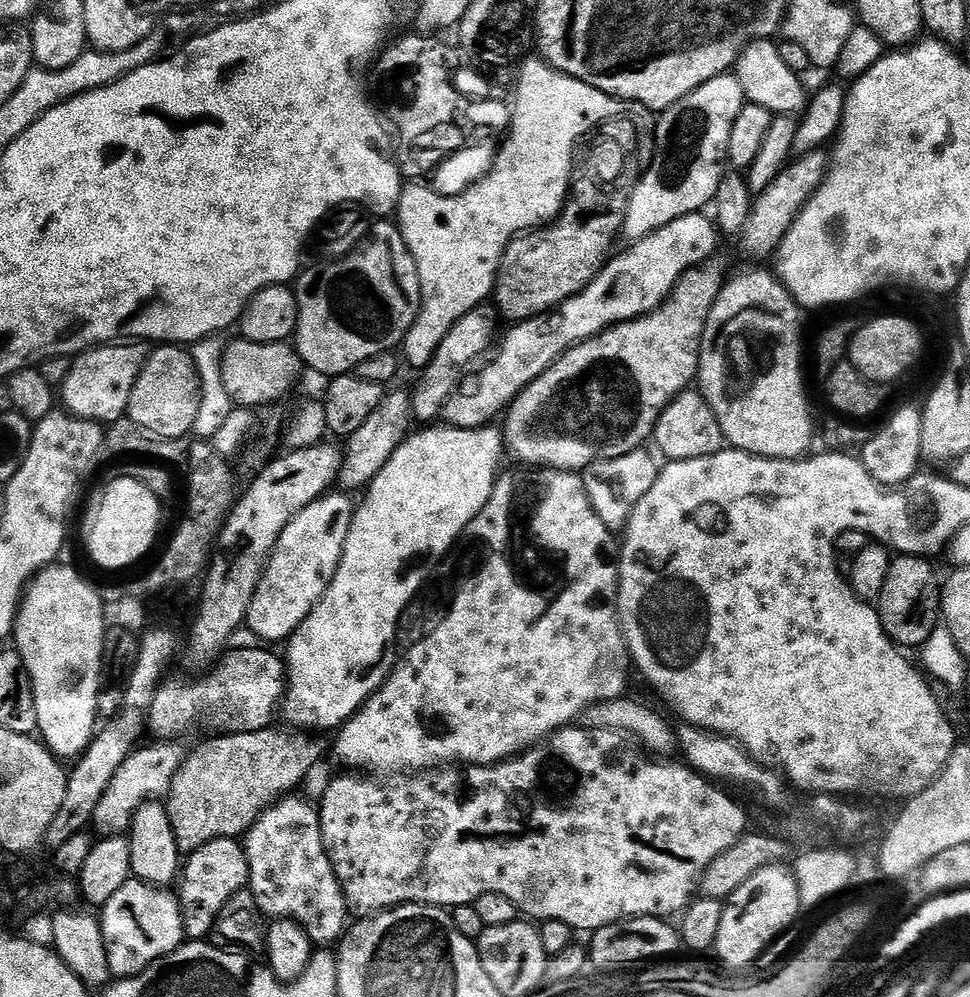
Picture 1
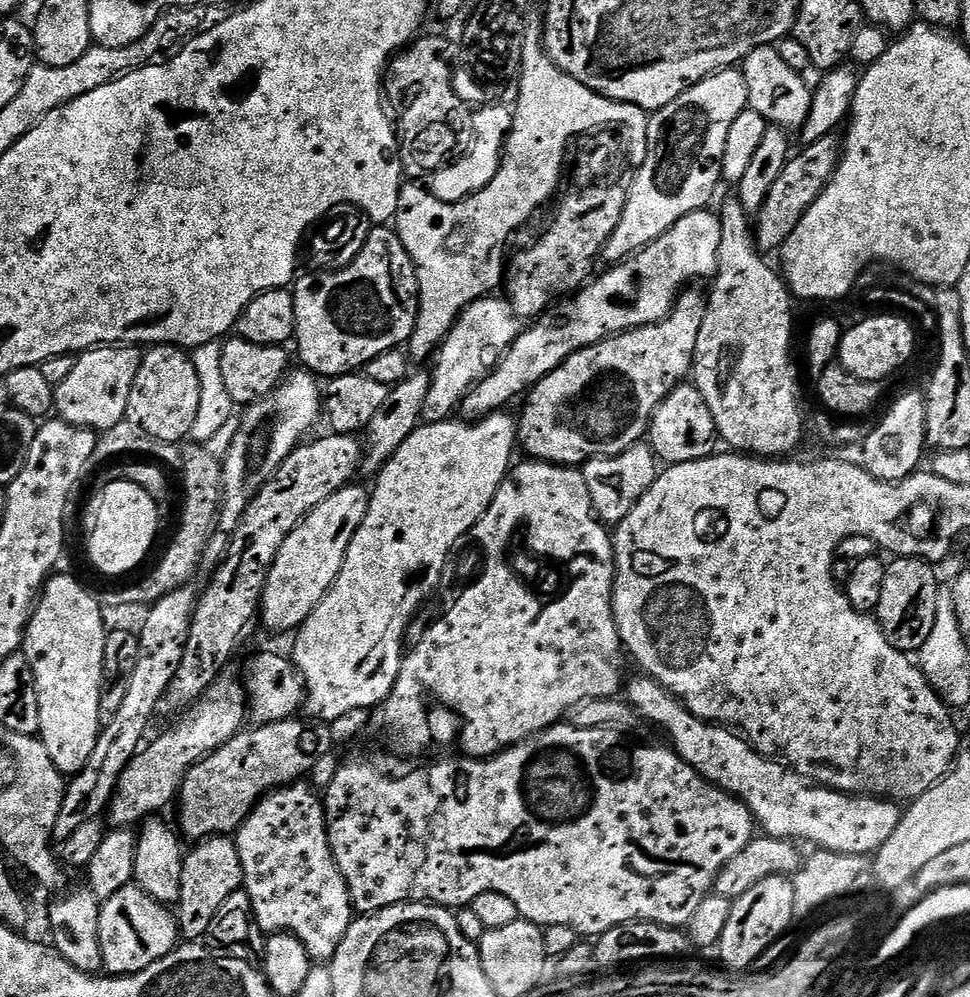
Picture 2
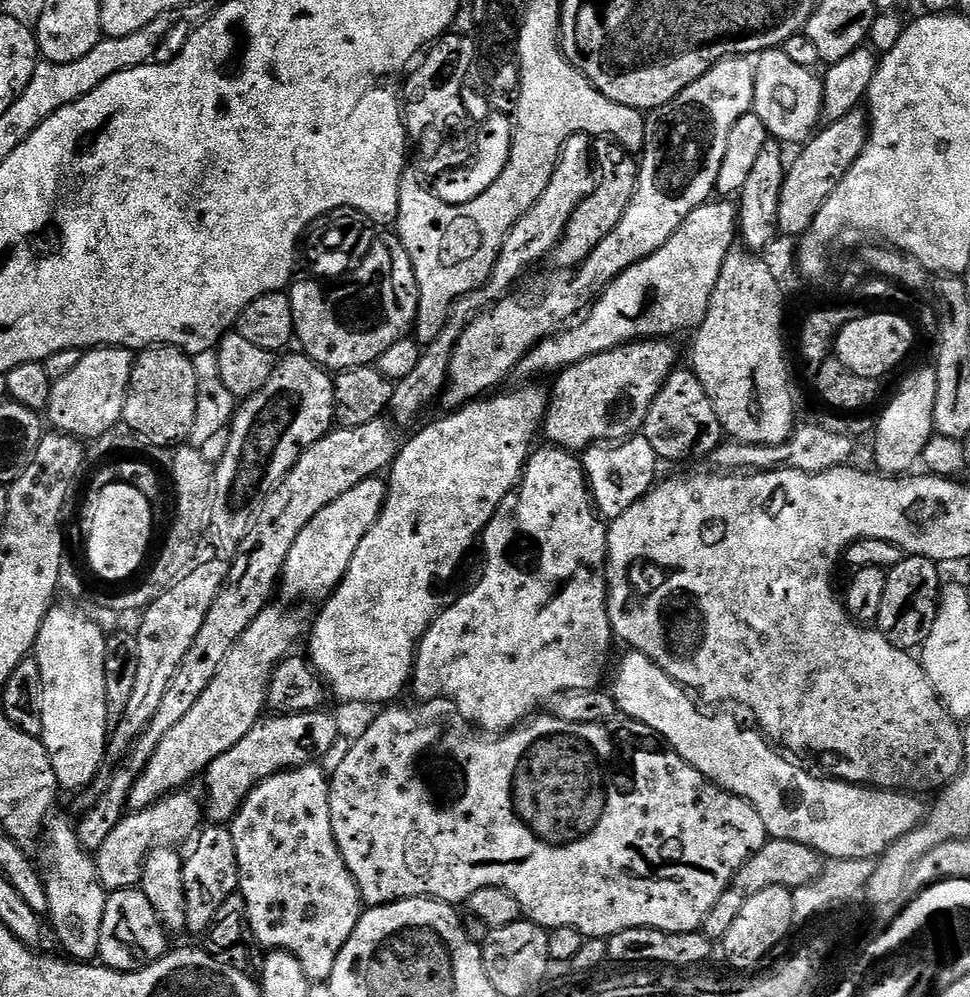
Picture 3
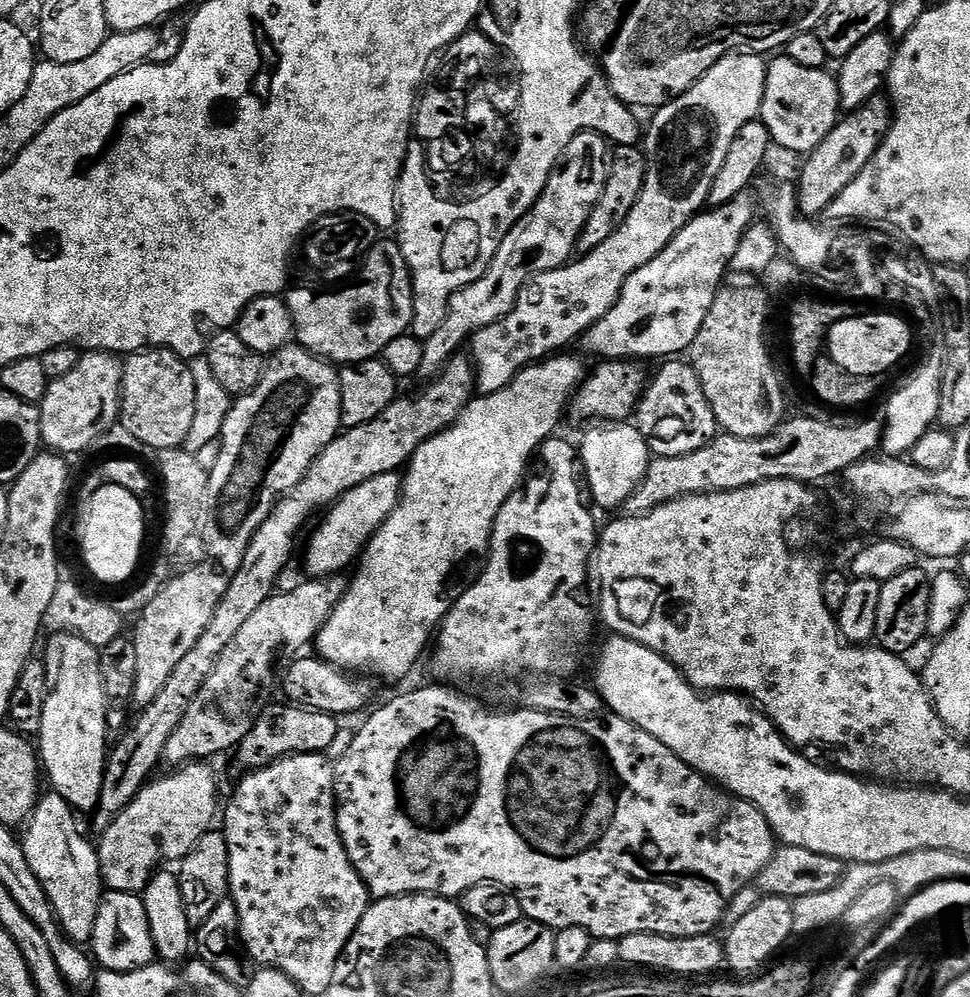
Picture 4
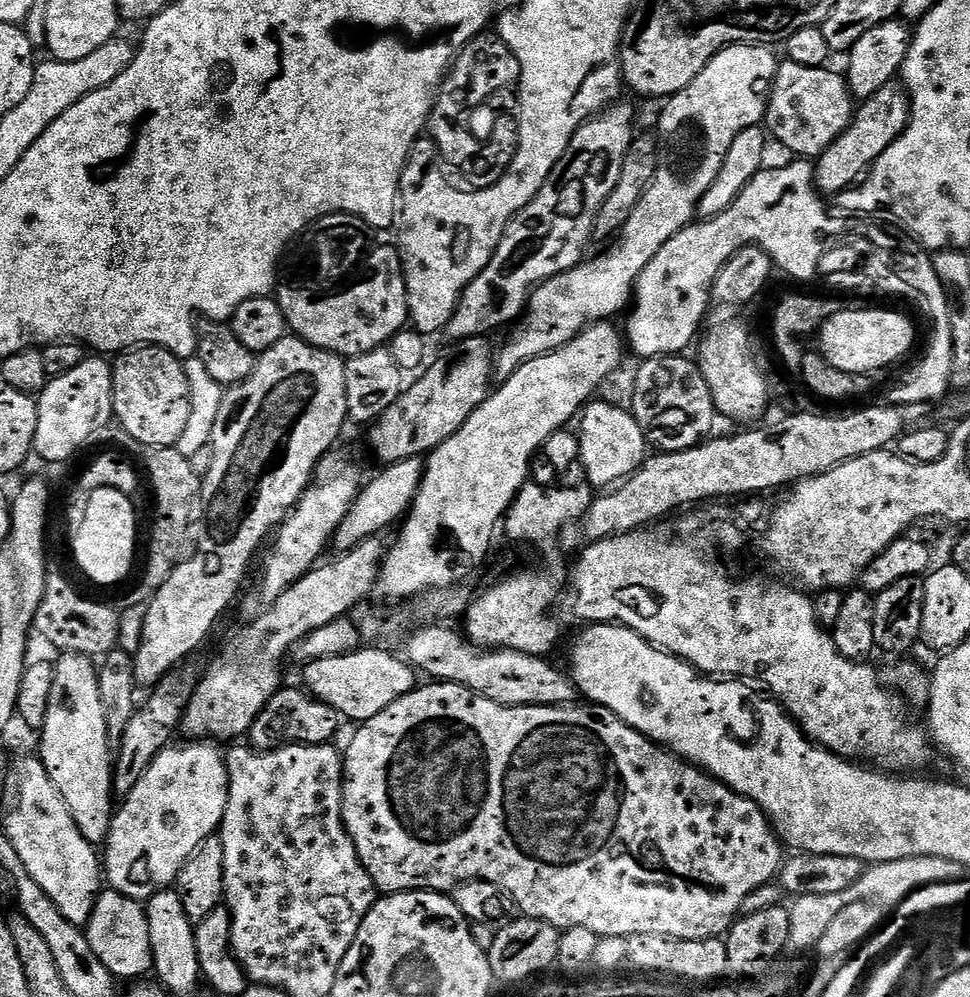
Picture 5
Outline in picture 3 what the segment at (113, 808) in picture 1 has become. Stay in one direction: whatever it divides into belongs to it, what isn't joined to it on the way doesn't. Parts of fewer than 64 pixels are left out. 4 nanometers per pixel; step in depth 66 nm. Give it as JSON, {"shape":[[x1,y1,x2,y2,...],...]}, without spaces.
{"shape":[[269,606,262,610,262,614,258,614,258,618,254,618,254,622,246,630,246,634,242,634,242,638,238,638,234,642,230,654,226,654,222,666,218,666,218,674,214,674,214,682,210,682,210,686,206,686,202,698,198,698,198,702,194,702,193,708,187,712,186,718,182,718,182,722,178,722,178,726,171,728,167,732,166,738,162,738,162,742,158,742,158,750,154,750,154,758,150,758,150,762,146,762,146,770,142,770,142,774,134,782,134,790,130,790,128,807,132,812,141,812,143,808,149,808,150,805,163,800,165,796,181,791,196,775,197,779,201,774,207,772,210,762,214,762,214,758,218,758,222,754,226,754,226,750,238,746,238,742,242,742,242,738,246,738,246,734,250,734,253,726,260,723,266,712,268,688,272,684,274,670,283,662,285,656,295,649,292,647,299,642,300,635,302,635,302,640,306,632,306,620,304,624,303,614,295,612,292,609,295,607,284,607,288,608]]}

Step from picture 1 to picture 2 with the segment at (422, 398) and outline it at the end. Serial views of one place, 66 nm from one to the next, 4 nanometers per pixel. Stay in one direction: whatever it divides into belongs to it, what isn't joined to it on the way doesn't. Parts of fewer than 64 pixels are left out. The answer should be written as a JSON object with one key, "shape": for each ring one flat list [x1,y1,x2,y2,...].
{"shape":[[489,294,483,300,476,300,456,319,450,334,445,338,443,344,438,349,434,365,436,369,431,369,430,390,426,390,426,398,422,406,422,420,426,424,442,424,449,419,451,412,455,413,460,404,464,401,464,396,475,384,488,375,496,367,498,361,510,350,510,346,520,337,522,331,522,321,514,314,511,303,507,299,495,300,495,295]]}

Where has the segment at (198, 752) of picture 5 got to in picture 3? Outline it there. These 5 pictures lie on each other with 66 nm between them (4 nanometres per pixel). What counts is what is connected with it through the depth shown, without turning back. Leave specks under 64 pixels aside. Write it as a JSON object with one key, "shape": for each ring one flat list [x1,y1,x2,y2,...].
{"shape":[[188,790,173,792,149,808,143,808,141,812,125,815,124,820,118,822,118,826,114,826,110,838,106,838,102,850,94,853,100,883,112,892,120,892,124,888,136,888,142,878,146,858,152,850,180,846,183,840,191,841,201,831,200,816,202,820,201,801,197,797,195,800]]}

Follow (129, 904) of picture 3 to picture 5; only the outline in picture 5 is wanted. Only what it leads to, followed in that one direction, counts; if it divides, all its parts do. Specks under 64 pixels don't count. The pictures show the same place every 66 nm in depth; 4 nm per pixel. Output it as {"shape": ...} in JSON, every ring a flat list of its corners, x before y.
{"shape":[[101,891,86,931,90,946,94,954,98,954,102,966,106,966,106,970,110,970,121,981,144,976,147,972,149,975,153,971,148,913,141,901,126,898,121,892]]}

